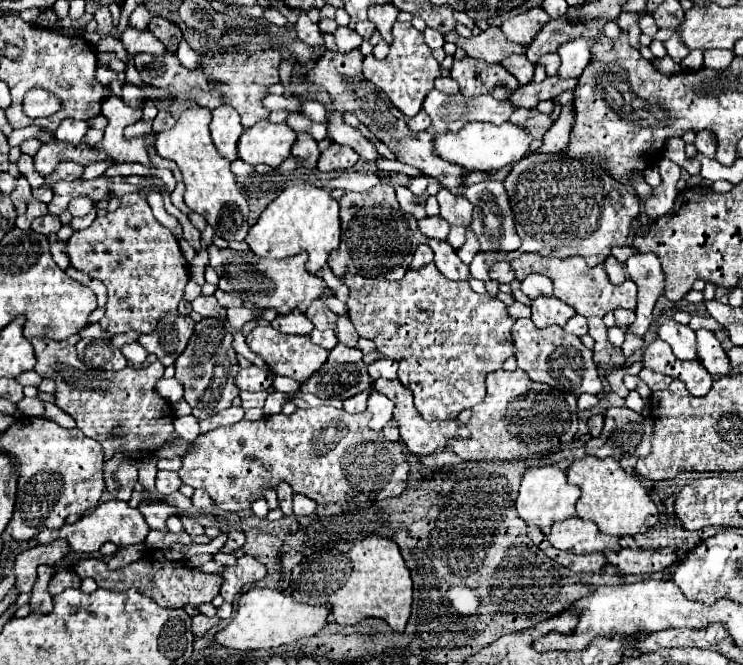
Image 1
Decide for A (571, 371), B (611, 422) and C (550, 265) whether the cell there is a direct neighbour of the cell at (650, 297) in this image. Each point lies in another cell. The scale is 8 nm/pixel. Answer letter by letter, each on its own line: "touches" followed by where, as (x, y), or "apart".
A: apart
B: apart
C: touches (636, 290)

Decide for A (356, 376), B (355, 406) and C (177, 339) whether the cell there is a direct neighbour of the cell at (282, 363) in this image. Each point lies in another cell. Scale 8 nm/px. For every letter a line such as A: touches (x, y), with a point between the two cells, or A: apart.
A: touches (315, 372)
B: apart
C: apart

